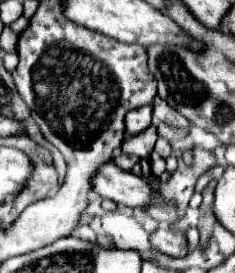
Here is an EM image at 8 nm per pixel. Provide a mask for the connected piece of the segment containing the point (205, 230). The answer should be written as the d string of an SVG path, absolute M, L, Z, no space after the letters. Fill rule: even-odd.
M212 180L208 183L205 192L203 195L203 201L199 207L200 210L200 219L198 223L198 230L200 233L199 245L205 247L209 237L213 235L213 225L215 223L215 218L212 214L211 207L214 200L214 189L217 184L217 181Z

